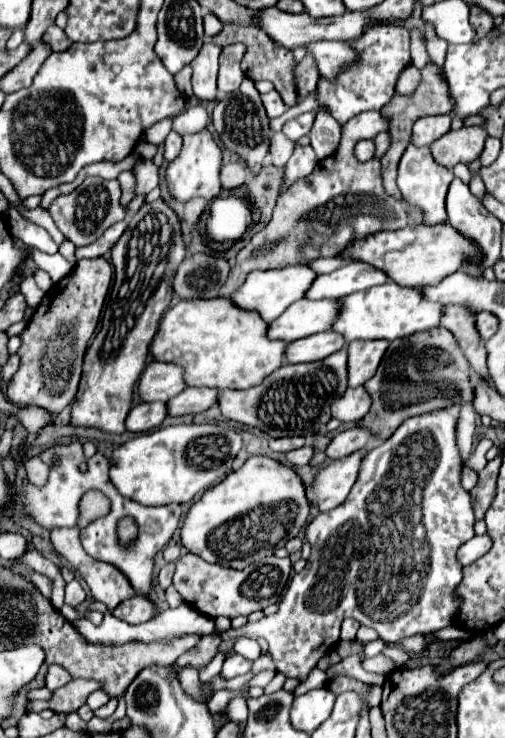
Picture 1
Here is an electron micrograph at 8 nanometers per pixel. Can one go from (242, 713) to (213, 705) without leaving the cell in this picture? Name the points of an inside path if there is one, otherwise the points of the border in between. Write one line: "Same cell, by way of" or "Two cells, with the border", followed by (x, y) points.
Two cells, with the border (225, 711), (231, 699), (242, 696)

